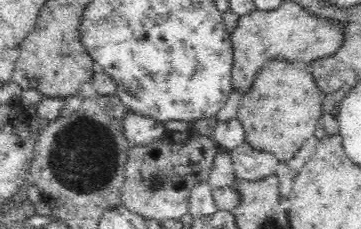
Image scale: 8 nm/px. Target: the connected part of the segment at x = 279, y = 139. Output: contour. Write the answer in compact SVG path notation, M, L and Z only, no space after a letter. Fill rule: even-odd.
M275 57L275 59L267 61L267 64L263 65L261 71L257 73L257 79L251 85L249 93L242 95L236 118L242 123L246 142L251 147L272 153L281 163L284 163L297 155L305 143L305 139L309 139L313 135L313 131L317 129L319 117L323 114L321 113L321 103L323 103L323 97L315 85L315 79L309 73L308 67L301 63L293 64L280 57Z

